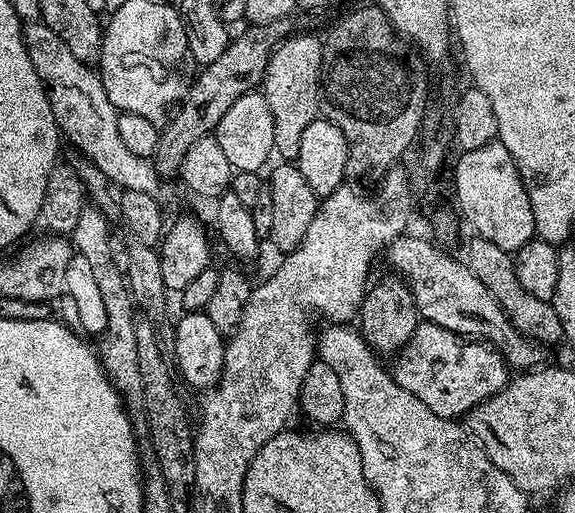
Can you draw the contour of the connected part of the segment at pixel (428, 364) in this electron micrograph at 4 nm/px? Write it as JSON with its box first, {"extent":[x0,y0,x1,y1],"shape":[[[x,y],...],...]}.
{"extent":[392,320,512,420],"shape":[[[425,320],[419,321],[416,332],[410,337],[408,344],[398,351],[393,362],[392,373],[400,388],[412,392],[416,400],[428,404],[428,408],[432,408],[436,416],[455,420],[461,419],[484,400],[503,390],[512,377],[511,367],[493,346],[481,340],[471,340],[463,335],[454,334],[448,328],[440,328]]]}

